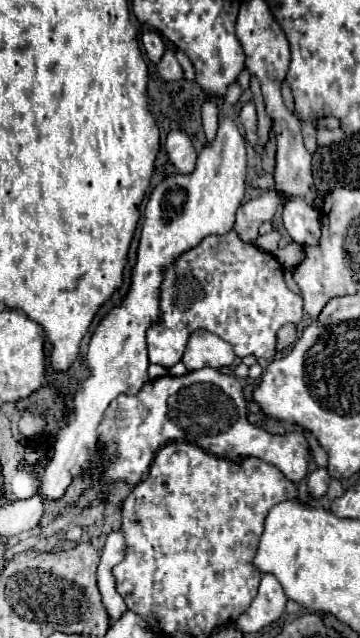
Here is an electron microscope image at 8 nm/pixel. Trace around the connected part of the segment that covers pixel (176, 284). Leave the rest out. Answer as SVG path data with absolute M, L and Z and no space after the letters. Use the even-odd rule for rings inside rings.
M230 231L226 235L210 235L198 247L184 253L176 263L176 267L166 269L166 277L162 283L162 321L148 329L148 357L150 363L162 365L166 369L174 367L182 361L184 347L188 337L198 327L210 329L224 341L228 341L238 357L254 355L256 359L266 357L272 359L276 355L276 331L284 323L300 323L302 319L302 297L292 293L282 275L282 265L268 253L260 253L254 245L246 245L240 237Z

